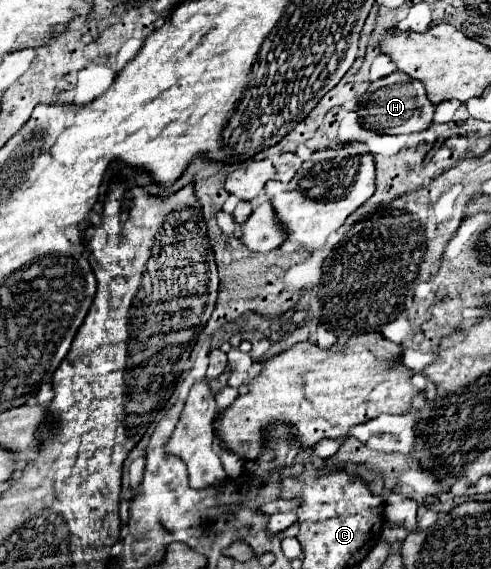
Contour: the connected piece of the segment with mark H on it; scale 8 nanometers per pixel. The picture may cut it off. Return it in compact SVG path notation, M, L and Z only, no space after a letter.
M393 71L391 75L373 81L369 87L371 89L367 93L371 95L371 99L375 99L373 101L373 111L365 111L365 113L361 111L359 113L361 125L365 125L367 129L387 133L387 135L399 135L399 133L423 131L431 125L435 105L427 99L425 87L423 87L421 81L411 79L409 75L405 75L401 71Z

